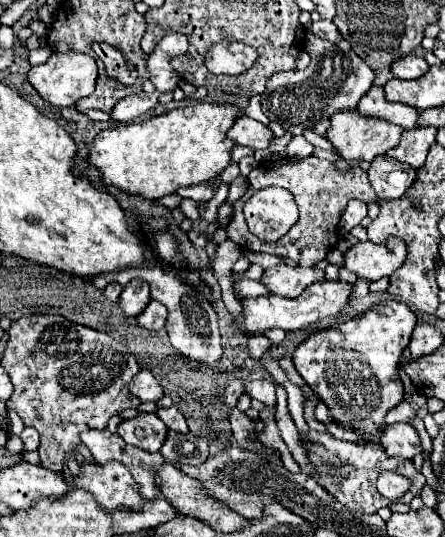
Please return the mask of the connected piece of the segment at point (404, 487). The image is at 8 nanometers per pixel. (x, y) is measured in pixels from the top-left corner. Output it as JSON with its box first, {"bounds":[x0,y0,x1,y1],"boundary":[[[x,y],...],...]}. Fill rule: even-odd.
{"bounds":[376,472,412,500],"boundary":[[[382,472],[376,480],[376,488],[384,498],[396,500],[412,488],[412,482],[406,476],[400,476],[396,472]]]}

